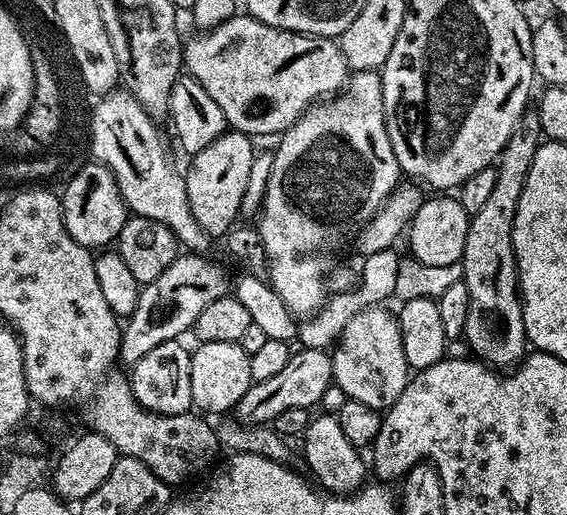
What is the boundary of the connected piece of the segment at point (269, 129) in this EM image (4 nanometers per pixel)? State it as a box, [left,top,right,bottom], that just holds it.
[184,16,351,134]

